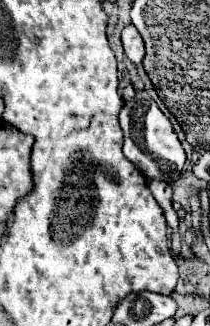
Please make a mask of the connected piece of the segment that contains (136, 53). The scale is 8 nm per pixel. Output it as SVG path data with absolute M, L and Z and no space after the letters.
M128 25L124 31L122 31L122 45L124 45L124 53L126 57L140 65L144 55L146 55L146 49L144 49L144 41L142 41L142 35L138 33L138 29L134 25Z

